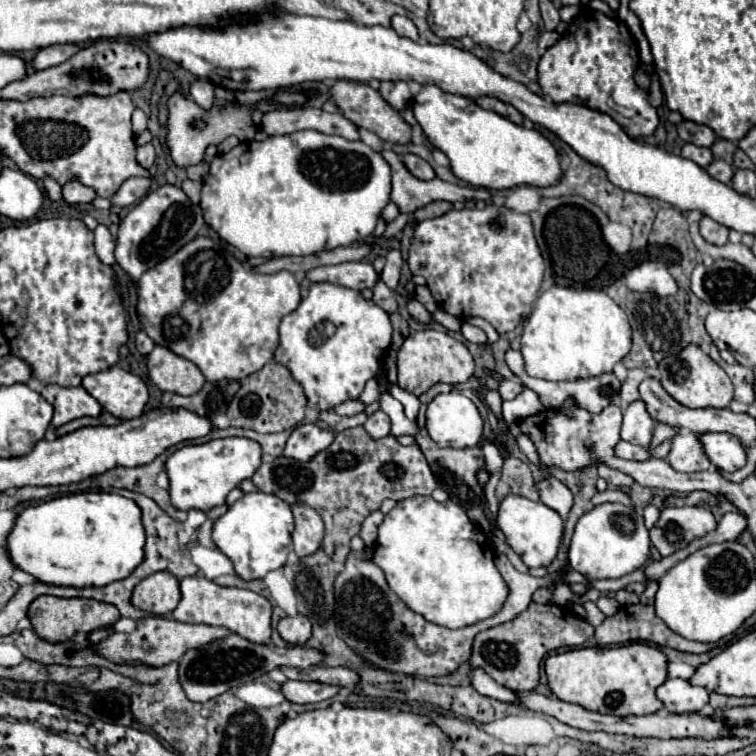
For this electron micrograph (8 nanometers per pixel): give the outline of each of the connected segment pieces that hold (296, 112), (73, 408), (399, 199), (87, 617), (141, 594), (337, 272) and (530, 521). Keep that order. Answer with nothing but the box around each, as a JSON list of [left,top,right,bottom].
[[261,108,361,140],[41,386,103,428],[381,150,491,212],[29,596,119,642],[131,572,181,614],[307,262,381,290],[497,494,563,568]]

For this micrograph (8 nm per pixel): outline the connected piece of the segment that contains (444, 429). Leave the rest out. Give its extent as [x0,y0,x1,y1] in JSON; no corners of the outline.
[427,392,483,448]

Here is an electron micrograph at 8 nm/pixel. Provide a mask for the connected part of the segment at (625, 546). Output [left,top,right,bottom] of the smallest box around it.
[569,504,649,580]

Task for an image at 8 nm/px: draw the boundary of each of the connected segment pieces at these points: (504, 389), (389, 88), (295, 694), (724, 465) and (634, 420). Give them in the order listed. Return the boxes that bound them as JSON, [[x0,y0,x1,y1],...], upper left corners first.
[[499,380,525,400],[379,82,411,112],[281,680,341,704],[703,434,747,472],[621,400,655,448]]

